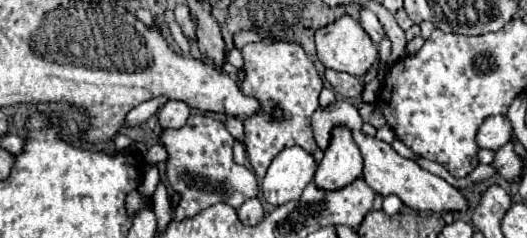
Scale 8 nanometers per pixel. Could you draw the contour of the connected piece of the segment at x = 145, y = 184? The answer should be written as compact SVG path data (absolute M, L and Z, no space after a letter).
M151 167L151 169L145 173L145 177L143 177L141 185L139 185L139 191L141 191L143 195L151 197L153 191L155 191L155 187L157 187L157 183L159 183L159 171L157 171L157 167Z

